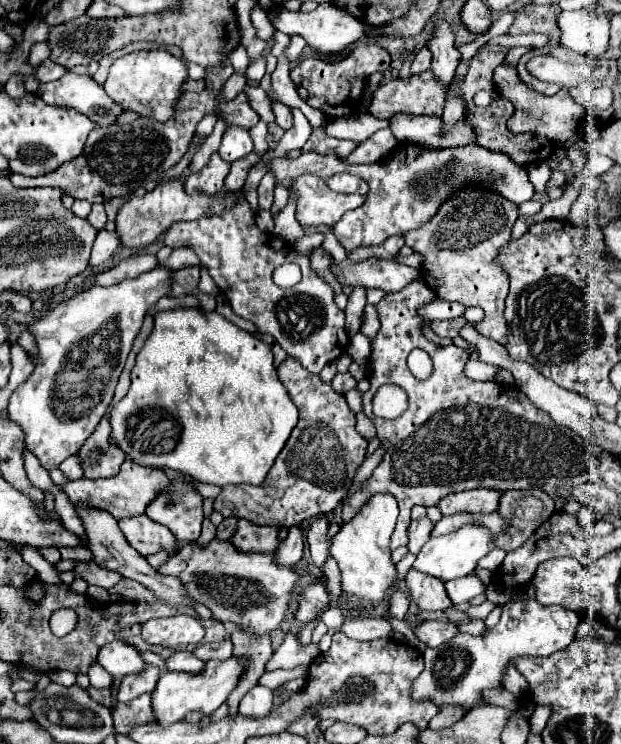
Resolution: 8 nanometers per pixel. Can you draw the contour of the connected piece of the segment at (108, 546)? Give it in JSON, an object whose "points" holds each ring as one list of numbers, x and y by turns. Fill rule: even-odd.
{"points":[[74,506,74,510,78,512,78,516,80,516,82,524,84,524,84,530,86,530,86,536,88,536,88,544,90,544,90,550,94,554,94,562,96,564,108,566,108,570,114,570,118,574,124,574,126,578,138,580,140,584,144,584,150,590,154,590,156,596,162,602,182,604,184,600,188,600,188,596,184,594,184,588,182,588,182,584,180,584,178,578,160,576,158,572,154,572,154,568,146,562,146,558,142,554,138,554,136,550,132,550,132,546,126,542,124,534,120,534,118,522,110,514,104,514,104,510,80,510,80,506]]}

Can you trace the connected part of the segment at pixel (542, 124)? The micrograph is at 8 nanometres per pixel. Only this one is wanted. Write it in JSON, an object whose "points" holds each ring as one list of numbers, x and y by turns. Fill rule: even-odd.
{"points":[[504,64,494,70,494,84,496,84,498,92,504,94,516,108,512,118,508,120,508,128,512,128,516,134,536,132,540,136,548,136,550,140,554,140,562,148,568,148,578,138,578,124,582,118,582,108,576,106,568,94,542,96,520,82,516,68,506,68]]}

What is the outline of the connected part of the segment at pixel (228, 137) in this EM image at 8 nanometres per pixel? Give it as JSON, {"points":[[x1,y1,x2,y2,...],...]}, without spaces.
{"points":[[228,126,224,136,222,136,222,144,218,154,226,160,226,162,234,162,246,154,250,154,254,148,250,132,242,126]]}

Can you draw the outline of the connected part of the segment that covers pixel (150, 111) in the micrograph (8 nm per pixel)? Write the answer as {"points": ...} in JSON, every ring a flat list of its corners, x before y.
{"points":[[140,50,114,60,104,82,104,90,124,112,136,112,138,116,150,116,158,118,158,122,168,122,168,118,174,114,186,80,188,70,182,58,176,58,166,50]]}

